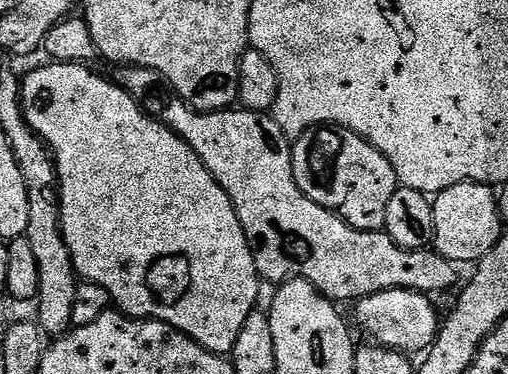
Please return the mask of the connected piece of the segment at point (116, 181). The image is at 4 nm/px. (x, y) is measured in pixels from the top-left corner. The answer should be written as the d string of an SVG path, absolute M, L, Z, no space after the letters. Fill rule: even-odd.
M61 61L47 64L30 70L26 75L23 74L20 98L24 122L50 147L56 163L56 180L60 191L60 230L77 274L87 284L97 285L108 292L109 302L127 317L141 321L161 321L194 339L194 343L211 353L231 354L234 343L238 343L238 334L241 333L246 319L250 319L250 315L257 312L258 283L262 278L256 270L246 231L242 231L242 223L238 223L234 203L230 203L230 195L226 195L226 191L218 187L214 175L206 171L202 159L194 155L191 147L170 126L165 125L163 120L156 118L155 121L150 114L144 113L143 107L128 94L131 92L125 86L115 80L107 81L102 74L95 73L92 67L84 63Z

